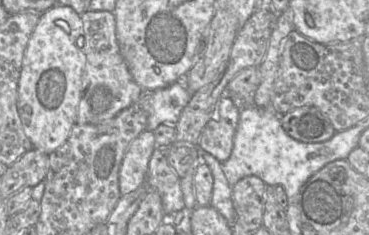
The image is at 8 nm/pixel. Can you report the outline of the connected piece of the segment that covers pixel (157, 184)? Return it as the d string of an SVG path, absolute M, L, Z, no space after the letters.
M155 148L149 162L146 185L160 195L163 215L171 215L183 210L185 202L180 186L181 178L169 165L166 149Z

